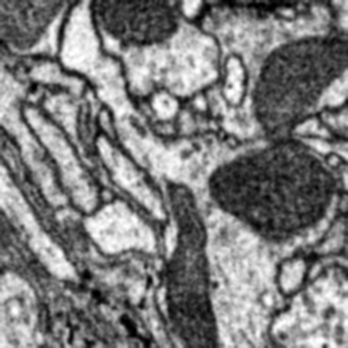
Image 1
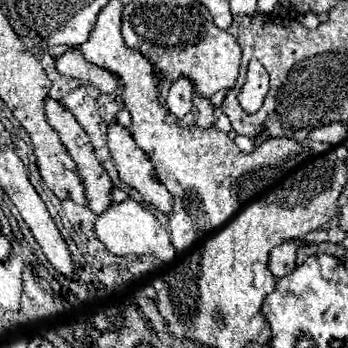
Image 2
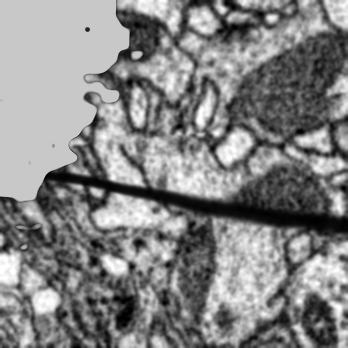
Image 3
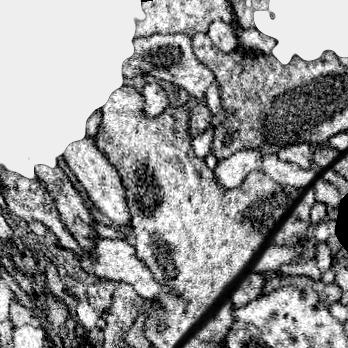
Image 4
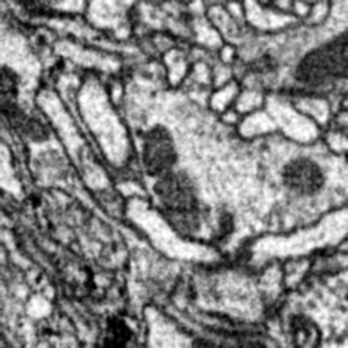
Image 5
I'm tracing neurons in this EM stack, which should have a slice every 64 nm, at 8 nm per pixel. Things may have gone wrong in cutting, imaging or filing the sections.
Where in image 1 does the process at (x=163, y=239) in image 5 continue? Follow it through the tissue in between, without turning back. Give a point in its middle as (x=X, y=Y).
(x=117, y=229)

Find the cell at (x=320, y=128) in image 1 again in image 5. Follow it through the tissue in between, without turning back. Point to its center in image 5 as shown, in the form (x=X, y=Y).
(x=319, y=109)

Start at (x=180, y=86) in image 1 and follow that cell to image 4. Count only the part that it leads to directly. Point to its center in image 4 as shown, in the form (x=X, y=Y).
(x=167, y=57)

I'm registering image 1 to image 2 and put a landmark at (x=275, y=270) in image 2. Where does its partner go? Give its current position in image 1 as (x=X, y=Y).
(x=289, y=286)

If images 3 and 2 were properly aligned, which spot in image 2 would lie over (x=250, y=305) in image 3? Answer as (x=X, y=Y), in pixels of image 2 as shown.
(x=241, y=304)

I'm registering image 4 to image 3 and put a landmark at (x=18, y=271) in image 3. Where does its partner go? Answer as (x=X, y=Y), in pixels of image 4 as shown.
(x=2, y=307)

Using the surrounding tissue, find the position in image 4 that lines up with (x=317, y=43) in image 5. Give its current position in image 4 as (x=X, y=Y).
(x=303, y=84)

